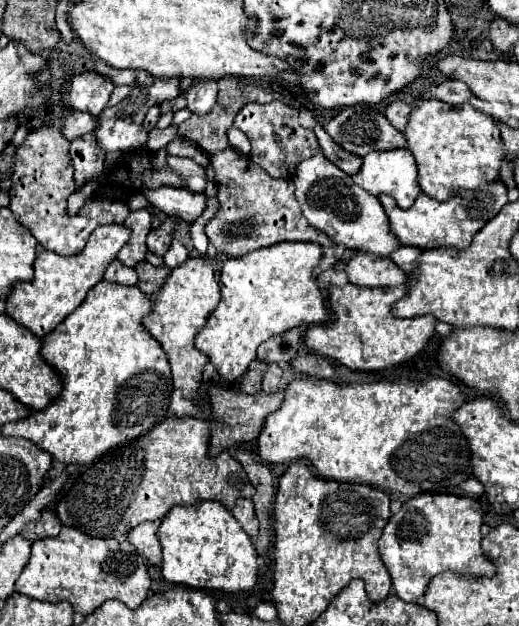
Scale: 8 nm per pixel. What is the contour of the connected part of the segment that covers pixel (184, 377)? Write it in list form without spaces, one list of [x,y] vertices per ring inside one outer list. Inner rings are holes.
[[[190,256],[184,264],[172,268],[170,278],[166,278],[166,282],[162,284],[162,290],[158,290],[154,298],[150,314],[142,322],[144,328],[150,334],[154,334],[154,338],[164,348],[172,368],[174,388],[180,388],[184,398],[196,396],[202,384],[202,368],[208,362],[208,358],[200,350],[196,350],[194,336],[206,324],[218,300],[220,300],[220,286],[214,276],[214,268],[210,260],[204,256]]]

